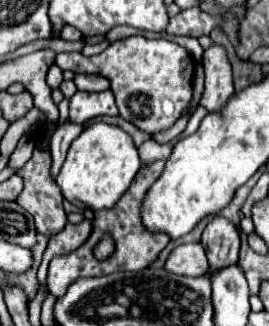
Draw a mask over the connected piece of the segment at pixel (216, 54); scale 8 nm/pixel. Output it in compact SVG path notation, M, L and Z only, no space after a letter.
M214 44L204 50L204 72L206 84L200 98L200 106L204 106L206 112L220 112L234 94L232 68L222 46Z

